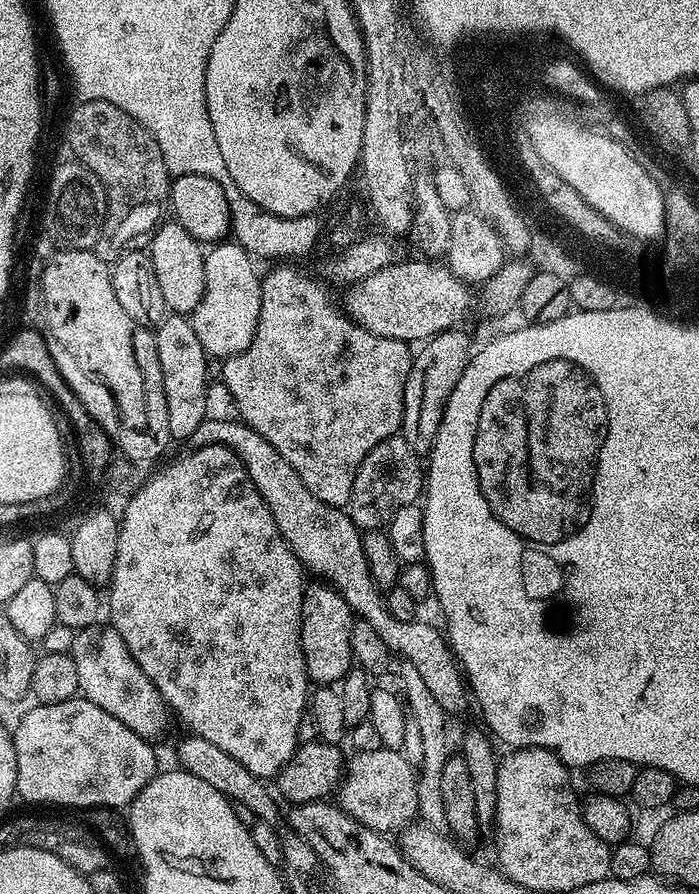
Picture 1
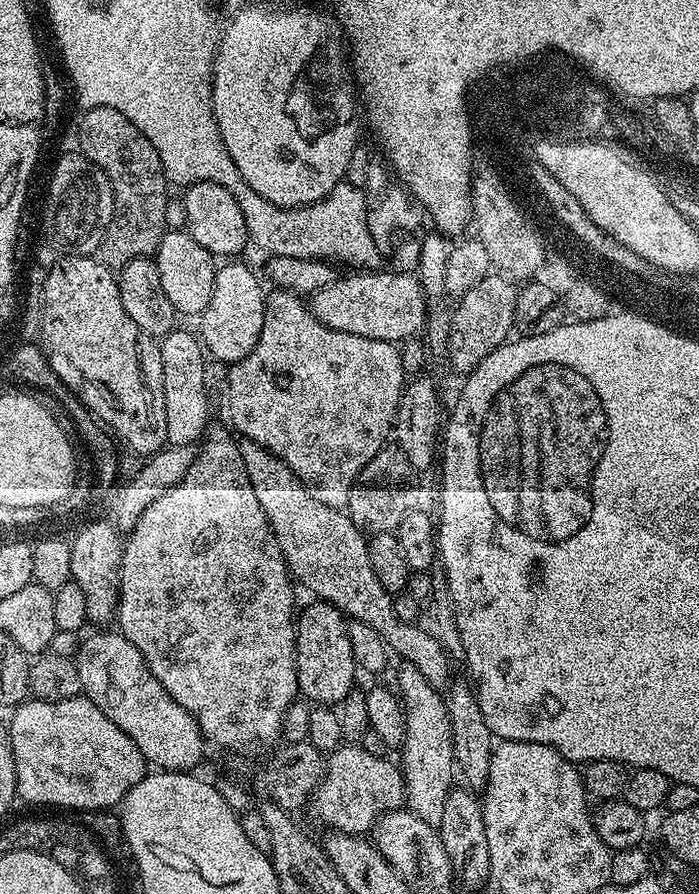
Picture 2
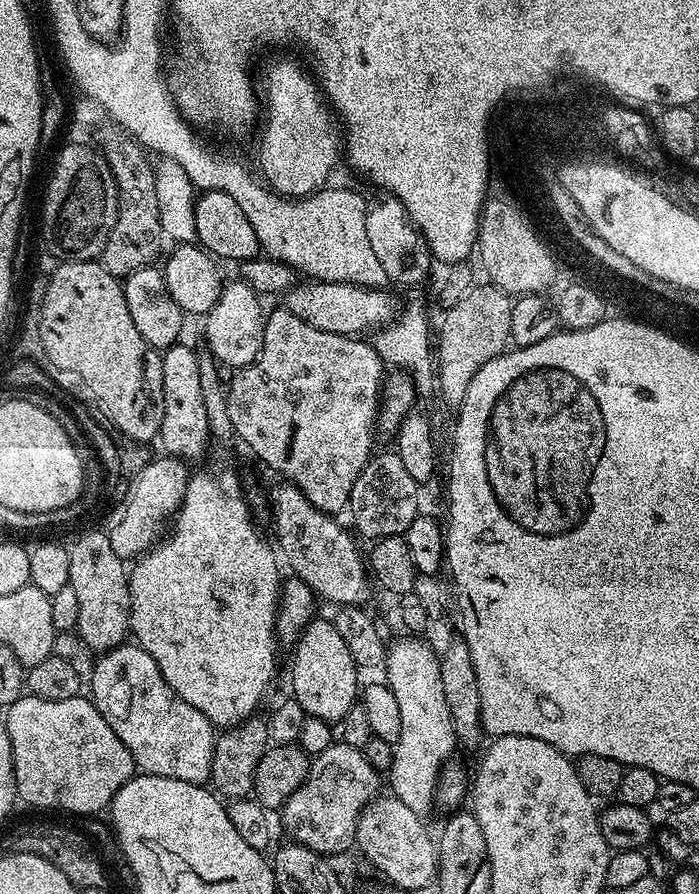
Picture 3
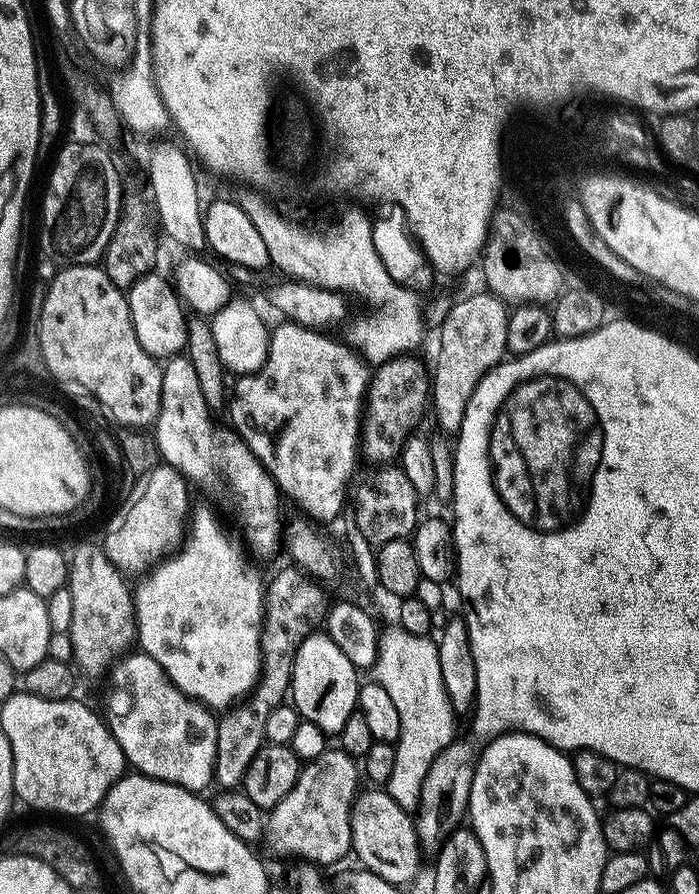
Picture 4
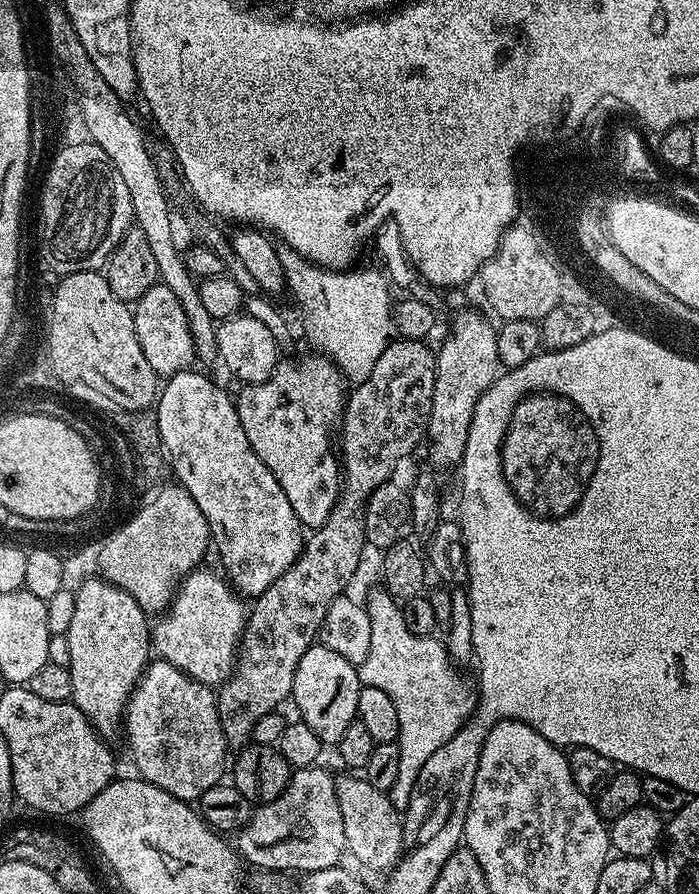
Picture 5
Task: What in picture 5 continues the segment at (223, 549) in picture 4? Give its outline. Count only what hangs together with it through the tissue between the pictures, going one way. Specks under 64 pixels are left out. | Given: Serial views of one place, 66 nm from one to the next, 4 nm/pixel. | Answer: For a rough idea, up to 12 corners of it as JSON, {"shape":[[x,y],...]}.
{"shape":[[219,571],[189,572],[151,629],[199,684],[232,675],[246,604]]}

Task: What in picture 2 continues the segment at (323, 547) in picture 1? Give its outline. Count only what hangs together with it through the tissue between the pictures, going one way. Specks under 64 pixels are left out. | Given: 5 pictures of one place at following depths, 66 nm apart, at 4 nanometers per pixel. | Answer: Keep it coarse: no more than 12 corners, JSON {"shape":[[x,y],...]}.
{"shape":[[239,445],[293,579],[373,626],[432,688],[450,664],[398,618],[365,533],[276,455]]}

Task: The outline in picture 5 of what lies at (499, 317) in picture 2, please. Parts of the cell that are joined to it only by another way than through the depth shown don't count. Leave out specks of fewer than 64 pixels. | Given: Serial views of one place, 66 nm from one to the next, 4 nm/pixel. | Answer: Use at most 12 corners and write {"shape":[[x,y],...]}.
{"shape":[[458,313],[436,352],[426,445],[455,469],[502,371],[497,325]]}

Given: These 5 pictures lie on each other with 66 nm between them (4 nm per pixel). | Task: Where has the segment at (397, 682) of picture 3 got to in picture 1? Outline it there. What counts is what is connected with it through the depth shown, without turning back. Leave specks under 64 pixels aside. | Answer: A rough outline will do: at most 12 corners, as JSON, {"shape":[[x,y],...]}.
{"shape":[[404,668],[404,692],[420,735],[424,774],[417,786],[418,816],[443,829],[442,766],[446,715],[416,669]]}

